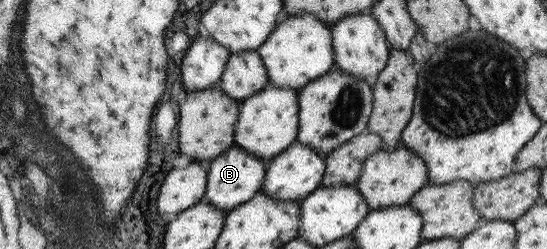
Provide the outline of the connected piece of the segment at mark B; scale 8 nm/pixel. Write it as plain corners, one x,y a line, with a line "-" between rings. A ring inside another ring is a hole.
231,145
223,153
206,163
206,167
206,189
201,202
207,202
226,213
249,201
261,190
266,162
239,146

